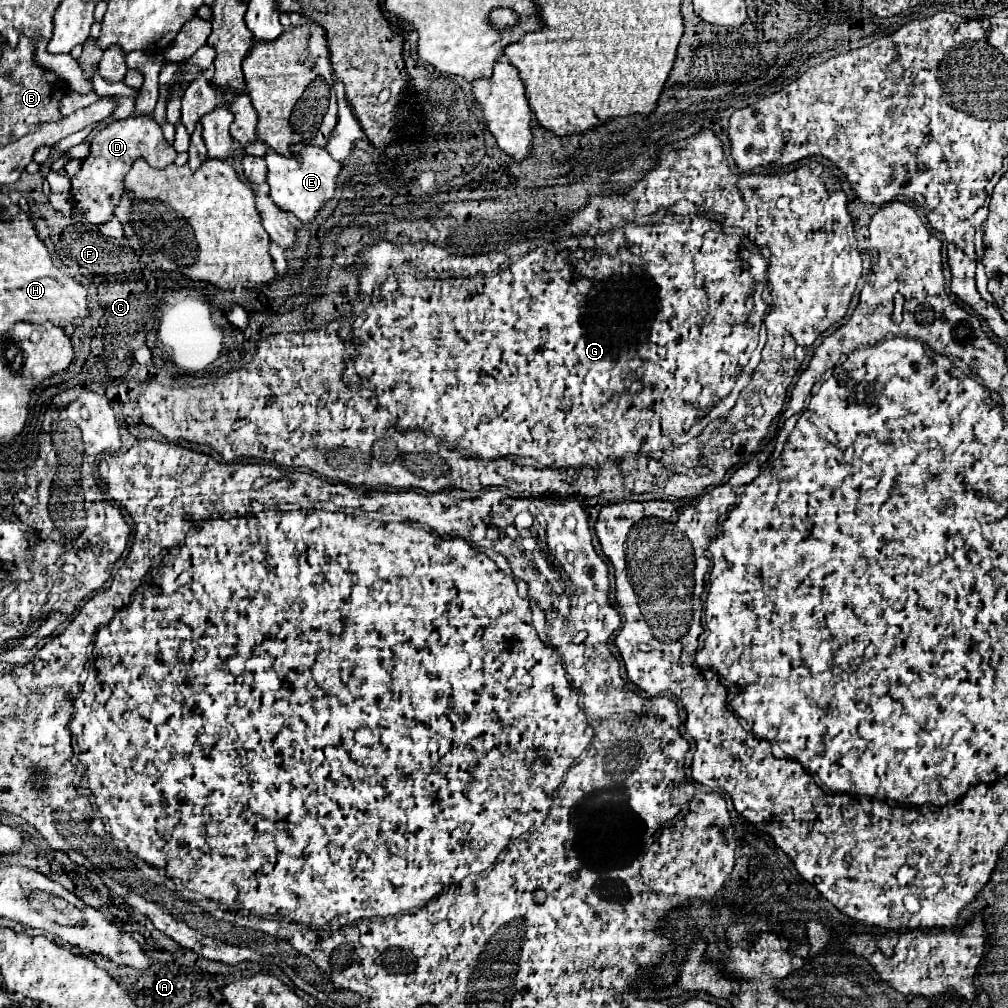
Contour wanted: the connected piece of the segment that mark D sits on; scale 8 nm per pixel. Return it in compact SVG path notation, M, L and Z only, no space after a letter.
M152 115L128 117L122 121L108 123L100 133L92 139L90 155L82 161L82 169L76 177L72 177L72 201L74 207L82 213L84 223L88 225L104 225L114 217L114 209L118 207L122 195L128 191L124 187L124 177L130 171L136 159L146 159L152 167L168 167L176 159L174 147L164 139L160 125Z

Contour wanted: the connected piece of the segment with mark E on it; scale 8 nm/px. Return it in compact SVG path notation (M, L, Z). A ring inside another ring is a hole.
M294 145L294 157L282 157L274 151L268 151L268 185L272 201L288 213L294 213L302 223L314 221L316 213L334 197L338 175L342 163L334 161L326 149L308 147L308 145Z

